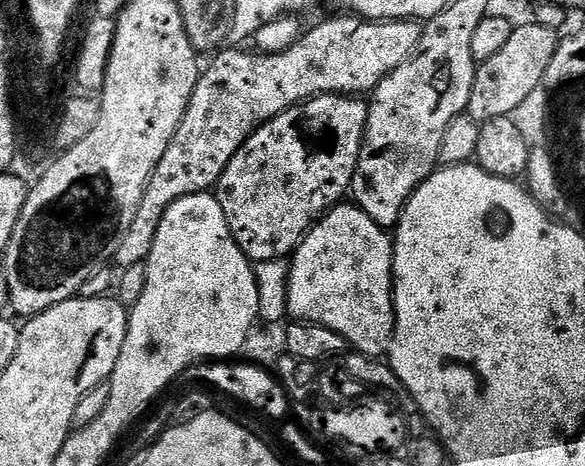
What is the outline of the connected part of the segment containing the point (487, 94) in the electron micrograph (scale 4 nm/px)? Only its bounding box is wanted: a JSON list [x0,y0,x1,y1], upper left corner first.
[467,24,558,124]

